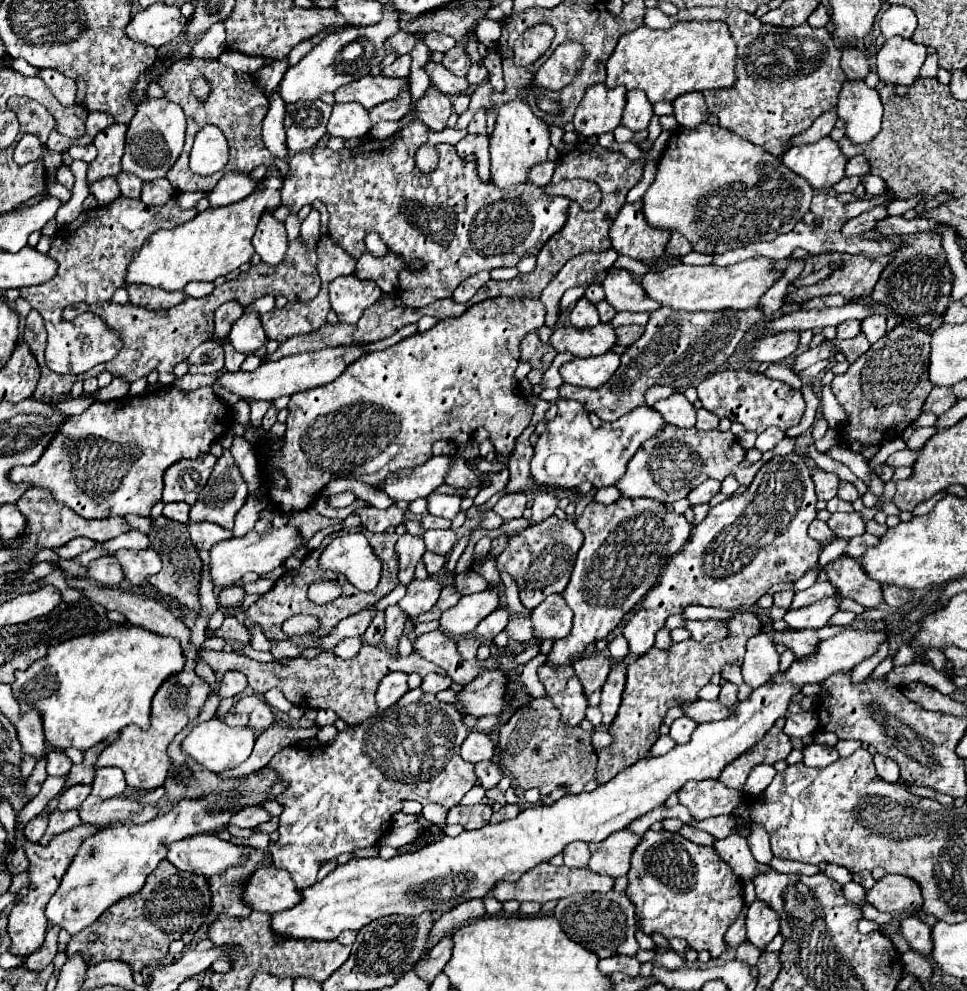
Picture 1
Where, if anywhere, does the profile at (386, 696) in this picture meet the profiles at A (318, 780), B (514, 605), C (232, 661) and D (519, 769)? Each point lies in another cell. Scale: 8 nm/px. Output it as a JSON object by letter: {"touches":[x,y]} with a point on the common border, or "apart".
{"A":{"touches":[393,704]},"B":"apart","C":{"touches":[379,683]},"D":"apart"}

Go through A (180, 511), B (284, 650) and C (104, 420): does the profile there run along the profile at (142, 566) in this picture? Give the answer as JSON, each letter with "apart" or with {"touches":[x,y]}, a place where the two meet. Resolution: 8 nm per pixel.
{"A":"apart","B":"apart","C":"apart"}

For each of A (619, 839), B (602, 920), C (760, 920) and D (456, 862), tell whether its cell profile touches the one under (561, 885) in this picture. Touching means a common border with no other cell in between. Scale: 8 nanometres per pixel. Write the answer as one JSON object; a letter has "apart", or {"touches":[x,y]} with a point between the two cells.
{"A":{"touches":[600,874]},"B":{"touches":[585,892]},"C":"apart","D":{"touches":[519,877]}}

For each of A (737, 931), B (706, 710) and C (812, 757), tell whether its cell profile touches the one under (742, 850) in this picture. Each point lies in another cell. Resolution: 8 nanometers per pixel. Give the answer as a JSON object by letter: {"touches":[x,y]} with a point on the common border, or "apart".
{"A":"apart","B":"apart","C":"apart"}

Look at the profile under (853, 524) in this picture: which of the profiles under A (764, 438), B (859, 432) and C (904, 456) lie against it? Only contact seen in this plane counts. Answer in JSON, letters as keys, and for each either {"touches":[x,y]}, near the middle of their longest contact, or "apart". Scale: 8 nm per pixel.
{"A":"apart","B":"apart","C":"apart"}

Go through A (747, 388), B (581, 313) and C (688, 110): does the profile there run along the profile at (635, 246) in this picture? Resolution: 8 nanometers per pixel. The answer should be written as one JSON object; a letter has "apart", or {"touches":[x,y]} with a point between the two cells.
{"A":"apart","B":"apart","C":"apart"}

